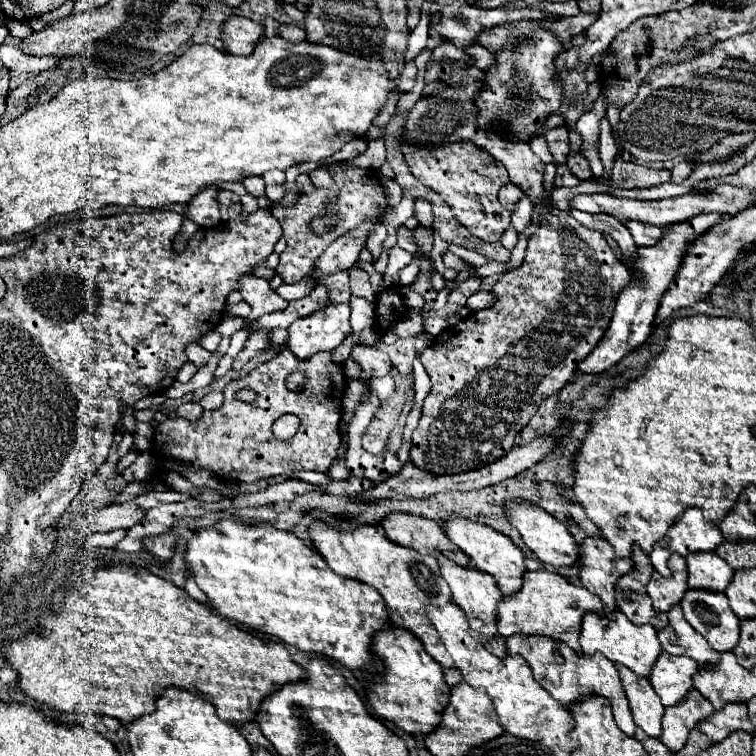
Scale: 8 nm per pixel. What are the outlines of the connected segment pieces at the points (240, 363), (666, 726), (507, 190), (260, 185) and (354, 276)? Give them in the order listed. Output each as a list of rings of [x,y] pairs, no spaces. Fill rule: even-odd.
[[[260,330],[260,332],[250,334],[250,338],[248,338],[246,344],[244,344],[244,348],[238,352],[232,368],[236,368],[236,370],[244,368],[244,364],[246,364],[250,358],[254,358],[254,356],[258,356],[260,352],[264,352],[266,348],[270,348],[269,333],[270,330]]]
[[[692,688],[680,704],[666,706],[662,716],[660,742],[666,744],[672,752],[678,752],[686,744],[688,732],[696,726],[696,722],[708,718],[712,712],[712,704],[708,704],[708,700],[704,700],[704,696],[700,696],[700,692]]]
[[[508,182],[506,186],[502,186],[500,188],[500,204],[504,204],[504,208],[508,208],[508,210],[512,210],[514,208],[514,204],[522,198],[522,188],[518,186],[518,184],[512,184],[512,182]]]
[[[252,176],[252,178],[248,178],[248,180],[242,180],[242,184],[244,184],[246,192],[252,194],[254,198],[264,196],[264,182],[262,182],[260,176]]]
[[[350,268],[350,286],[352,286],[354,296],[362,296],[362,298],[376,302],[376,292],[372,290],[372,286],[368,282],[368,274],[364,270]]]

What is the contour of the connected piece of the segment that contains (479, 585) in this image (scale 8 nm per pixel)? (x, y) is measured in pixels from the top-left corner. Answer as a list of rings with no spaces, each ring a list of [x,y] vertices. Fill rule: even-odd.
[[[436,554],[440,572],[452,590],[452,600],[468,614],[484,624],[496,620],[496,604],[502,598],[502,592],[496,586],[496,580],[478,568],[458,568],[452,560],[446,560],[444,554]]]

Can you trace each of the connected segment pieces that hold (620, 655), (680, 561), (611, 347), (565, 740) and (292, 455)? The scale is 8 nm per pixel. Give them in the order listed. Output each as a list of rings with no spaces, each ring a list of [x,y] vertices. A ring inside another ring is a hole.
[[[620,610],[614,612],[614,620],[608,616],[596,614],[596,612],[586,612],[582,618],[582,634],[580,634],[580,646],[584,654],[594,654],[602,652],[608,660],[624,664],[632,668],[638,676],[648,676],[654,660],[658,658],[662,646],[656,638],[656,630],[650,624],[632,624]]]
[[[670,556],[668,568],[672,570],[672,578],[664,578],[658,572],[654,572],[652,580],[646,586],[648,596],[654,602],[656,612],[668,612],[668,608],[672,604],[678,604],[682,600],[684,590],[688,588],[688,584],[686,584],[686,578],[688,578],[686,560],[682,556]]]
[[[712,212],[712,214],[704,214],[704,216],[694,216],[692,222],[686,220],[684,224],[664,226],[664,236],[660,238],[660,244],[654,244],[652,248],[636,250],[636,256],[632,256],[628,260],[630,284],[624,288],[624,292],[620,292],[620,296],[616,300],[616,308],[614,308],[614,314],[612,314],[606,334],[602,336],[598,346],[578,364],[580,372],[604,372],[604,370],[612,368],[622,356],[626,356],[634,346],[642,344],[650,336],[660,300],[662,300],[664,292],[668,290],[668,284],[672,284],[672,280],[676,278],[680,260],[684,260],[684,252],[688,252],[688,244],[696,242],[704,232],[708,232],[708,228],[712,228],[714,224],[718,224],[722,220],[724,220],[722,216],[716,216]]]
[[[448,602],[444,606],[428,606],[428,618],[432,620],[434,628],[440,634],[440,640],[444,642],[446,650],[450,652],[454,666],[462,672],[464,682],[468,682],[472,688],[484,688],[486,694],[490,696],[496,714],[500,718],[500,724],[504,726],[506,732],[518,736],[518,738],[526,738],[526,740],[538,740],[540,744],[552,748],[558,746],[566,752],[572,752],[578,742],[574,742],[570,738],[570,730],[574,726],[574,720],[568,712],[568,708],[564,708],[556,698],[552,698],[544,688],[540,688],[540,684],[536,684],[536,680],[532,680],[532,670],[528,668],[528,664],[524,664],[524,660],[520,660],[520,656],[504,656],[498,658],[496,654],[488,652],[482,646],[482,636],[472,630],[464,618],[464,612],[454,604]]]
[[[282,350],[280,354],[276,354],[274,358],[270,358],[268,362],[258,364],[258,366],[256,366],[252,372],[248,372],[244,378],[232,380],[232,382],[224,388],[224,404],[222,404],[222,408],[218,408],[218,410],[204,410],[204,414],[202,414],[196,422],[190,422],[190,420],[186,420],[186,418],[168,418],[168,420],[164,420],[162,424],[158,424],[158,426],[156,426],[156,432],[154,432],[154,440],[156,440],[158,446],[154,446],[152,452],[154,452],[154,454],[160,454],[160,456],[170,456],[170,458],[174,458],[174,460],[192,462],[196,468],[208,468],[210,472],[218,474],[218,478],[242,480],[242,482],[256,482],[256,480],[260,480],[260,478],[280,476],[280,474],[284,474],[284,472],[294,472],[294,470],[316,470],[316,472],[326,472],[326,470],[330,468],[332,460],[336,458],[336,450],[338,450],[340,440],[342,440],[342,438],[340,438],[340,420],[342,420],[342,396],[344,396],[344,388],[346,388],[346,376],[342,374],[342,364],[336,364],[336,362],[332,360],[332,352],[318,352],[316,356],[310,356],[308,360],[300,360],[298,356],[292,356],[292,350]],[[288,372],[302,372],[302,374],[306,376],[304,390],[288,390],[288,388],[286,388],[284,378],[288,376]],[[244,386],[250,386],[250,388],[254,388],[254,390],[258,392],[256,402],[252,402],[252,404],[242,404],[242,402],[238,402],[238,400],[234,398],[236,390],[240,390],[240,388],[244,388]],[[282,414],[296,414],[296,416],[300,418],[300,428],[298,428],[298,432],[296,432],[296,436],[294,436],[292,440],[276,440],[274,434],[272,434],[272,424],[274,424],[274,420],[280,418]]]

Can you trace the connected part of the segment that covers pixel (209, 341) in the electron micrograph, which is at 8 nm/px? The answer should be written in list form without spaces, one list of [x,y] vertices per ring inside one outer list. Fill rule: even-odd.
[[[210,332],[210,334],[204,334],[204,338],[200,338],[198,344],[200,344],[202,348],[206,348],[208,352],[216,352],[220,340],[222,340],[222,338],[220,338],[218,332]]]

